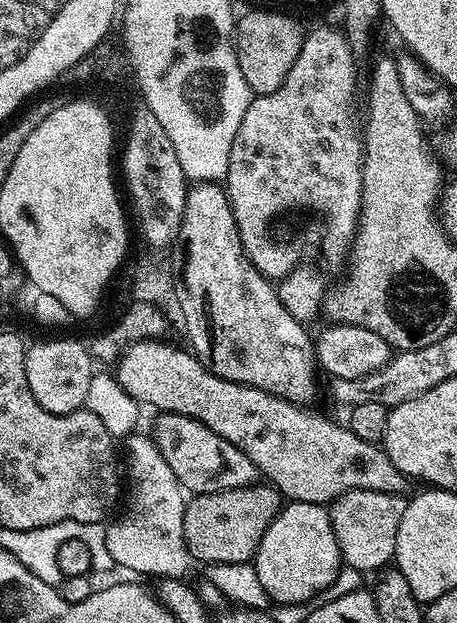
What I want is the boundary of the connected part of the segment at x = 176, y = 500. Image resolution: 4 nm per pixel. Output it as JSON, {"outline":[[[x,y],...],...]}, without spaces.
{"outline":[[[131,434],[125,440],[127,460],[131,463],[131,481],[128,484],[126,481],[121,511],[106,525],[105,547],[115,566],[140,572],[143,576],[155,576],[154,578],[183,578],[193,567],[183,537],[185,489],[179,477],[173,474],[169,462],[161,458],[154,439],[150,435],[137,435]]]}

